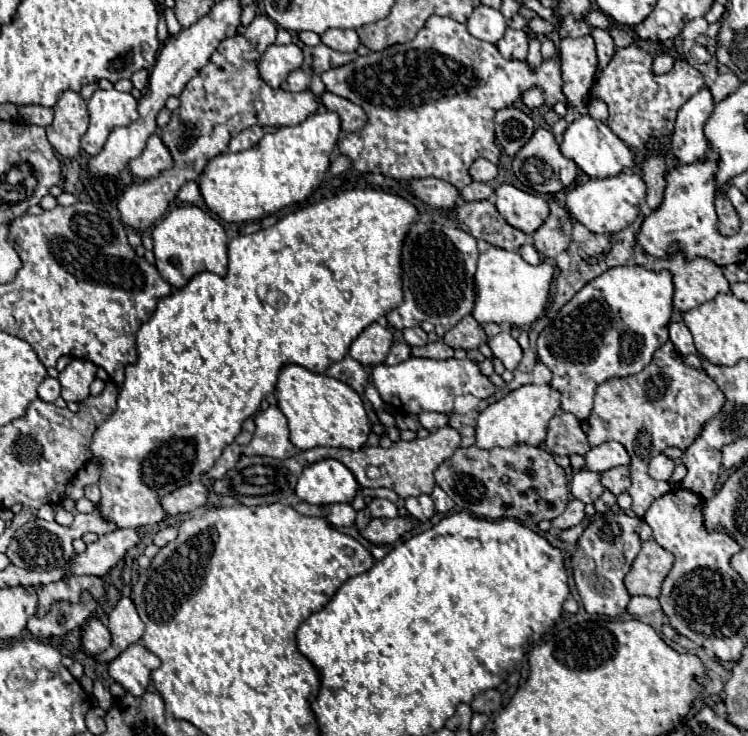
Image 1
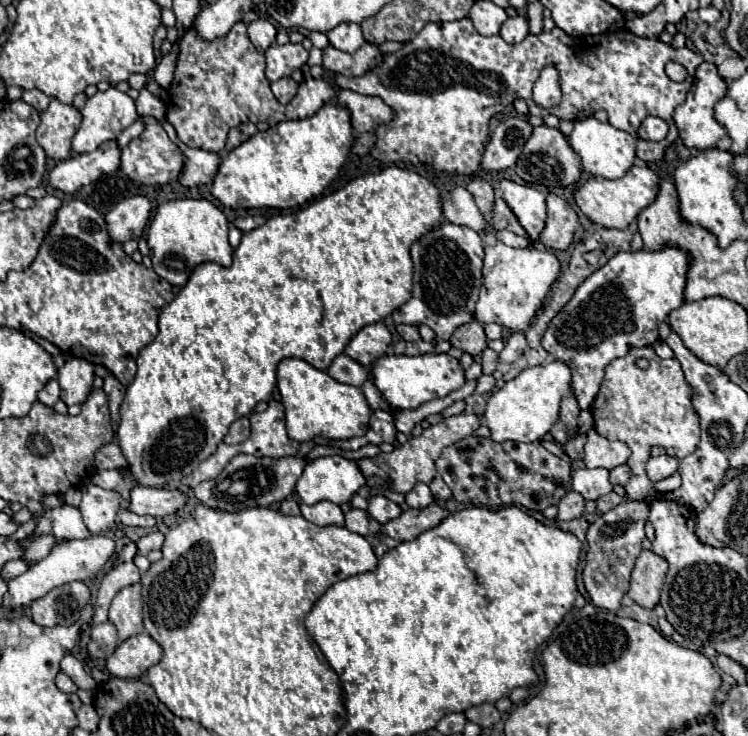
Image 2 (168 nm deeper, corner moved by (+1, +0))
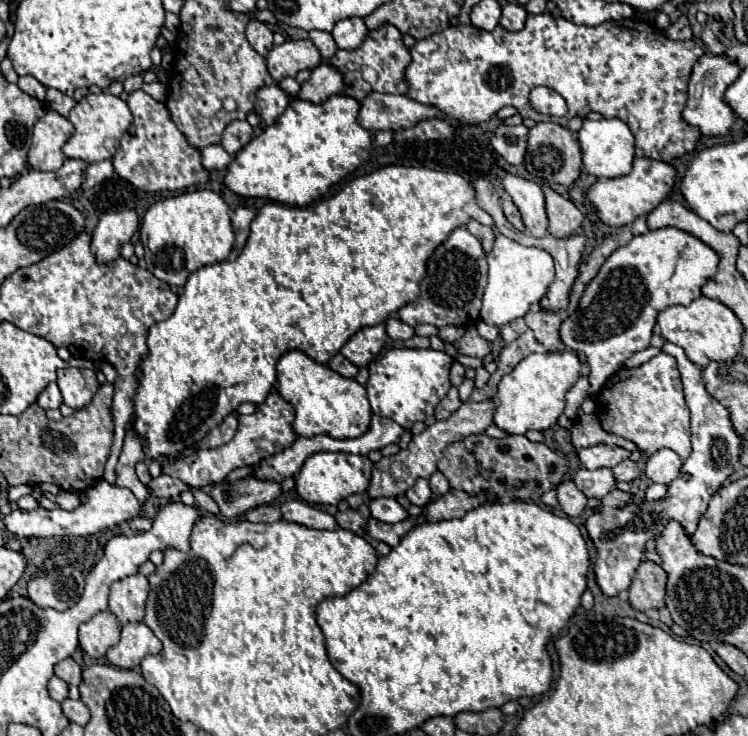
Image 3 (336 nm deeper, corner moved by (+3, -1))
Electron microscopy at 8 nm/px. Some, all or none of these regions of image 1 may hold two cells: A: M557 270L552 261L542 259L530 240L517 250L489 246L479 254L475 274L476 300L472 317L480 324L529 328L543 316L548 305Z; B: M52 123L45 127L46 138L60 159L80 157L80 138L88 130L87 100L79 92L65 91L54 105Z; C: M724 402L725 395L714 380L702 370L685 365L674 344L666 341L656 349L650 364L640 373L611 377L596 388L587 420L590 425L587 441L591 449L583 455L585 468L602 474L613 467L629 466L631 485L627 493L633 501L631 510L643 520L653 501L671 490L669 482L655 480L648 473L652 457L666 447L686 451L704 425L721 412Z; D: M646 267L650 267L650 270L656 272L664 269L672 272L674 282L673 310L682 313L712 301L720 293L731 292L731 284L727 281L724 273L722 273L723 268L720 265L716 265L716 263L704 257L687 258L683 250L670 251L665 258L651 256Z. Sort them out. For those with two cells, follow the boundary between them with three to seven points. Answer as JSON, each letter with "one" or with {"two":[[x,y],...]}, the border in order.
{"A":{"two":[[519,251],[519,254],[531,264],[536,264],[542,259]]},"B":"one","C":{"two":[[590,447],[608,440],[615,440],[625,448],[629,455],[629,465]]},"D":"one"}

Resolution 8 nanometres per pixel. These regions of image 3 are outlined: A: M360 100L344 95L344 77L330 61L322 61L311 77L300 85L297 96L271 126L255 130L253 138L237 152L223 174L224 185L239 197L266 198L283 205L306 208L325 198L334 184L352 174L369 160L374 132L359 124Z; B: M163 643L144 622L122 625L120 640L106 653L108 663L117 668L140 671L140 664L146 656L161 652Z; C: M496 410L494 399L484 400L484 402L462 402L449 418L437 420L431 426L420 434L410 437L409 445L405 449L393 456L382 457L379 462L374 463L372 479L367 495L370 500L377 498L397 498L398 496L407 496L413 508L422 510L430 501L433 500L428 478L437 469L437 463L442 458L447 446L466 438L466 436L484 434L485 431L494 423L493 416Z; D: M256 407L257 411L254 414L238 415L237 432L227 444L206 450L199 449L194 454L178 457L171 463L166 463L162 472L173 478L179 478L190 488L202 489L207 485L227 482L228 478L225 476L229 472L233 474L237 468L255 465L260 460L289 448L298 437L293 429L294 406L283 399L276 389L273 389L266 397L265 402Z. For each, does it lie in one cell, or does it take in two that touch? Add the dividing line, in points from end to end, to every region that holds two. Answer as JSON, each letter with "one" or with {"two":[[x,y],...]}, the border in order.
{"A":{"two":[[343,93],[331,95],[319,103],[295,97]]},"B":"one","C":{"two":[[427,479],[419,477],[404,494]]},"D":"one"}

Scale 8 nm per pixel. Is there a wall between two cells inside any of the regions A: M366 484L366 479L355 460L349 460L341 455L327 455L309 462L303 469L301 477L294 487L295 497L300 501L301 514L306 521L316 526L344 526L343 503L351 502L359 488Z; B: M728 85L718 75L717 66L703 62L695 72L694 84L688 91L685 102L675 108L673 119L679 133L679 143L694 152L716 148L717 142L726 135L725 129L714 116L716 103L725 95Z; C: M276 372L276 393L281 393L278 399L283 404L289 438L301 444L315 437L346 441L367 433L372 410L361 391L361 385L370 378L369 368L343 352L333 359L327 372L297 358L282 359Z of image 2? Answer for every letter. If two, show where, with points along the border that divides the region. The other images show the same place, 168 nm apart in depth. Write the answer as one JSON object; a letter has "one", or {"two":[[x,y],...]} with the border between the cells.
{"A":{"two":[[300,502],[310,505],[319,500],[326,499],[335,502],[339,506]]},"B":"one","C":{"two":[[326,373],[341,382],[360,388]]}}

